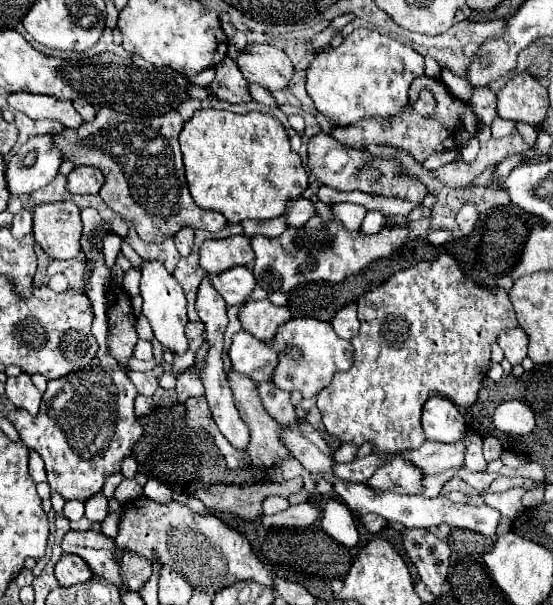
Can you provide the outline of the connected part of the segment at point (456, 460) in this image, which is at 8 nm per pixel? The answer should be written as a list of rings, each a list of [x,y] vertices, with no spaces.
[[[426,441],[422,447],[414,451],[402,451],[402,455],[410,461],[416,461],[416,465],[426,475],[434,475],[450,467],[464,465],[464,451],[466,451],[464,441],[456,441],[452,445],[444,445],[438,441]]]

